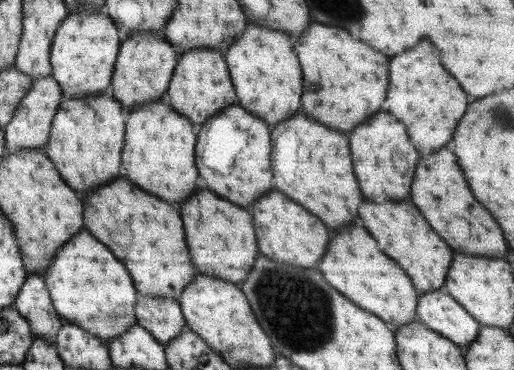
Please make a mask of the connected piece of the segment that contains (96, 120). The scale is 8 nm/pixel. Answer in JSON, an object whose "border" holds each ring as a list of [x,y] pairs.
{"border":[[[110,91],[83,99],[63,98],[54,113],[43,153],[71,189],[87,192],[89,188],[105,185],[122,175],[119,162],[124,143],[124,124],[124,111]]]}

